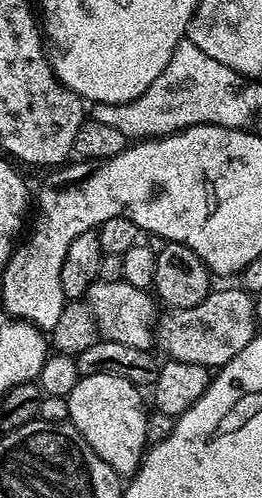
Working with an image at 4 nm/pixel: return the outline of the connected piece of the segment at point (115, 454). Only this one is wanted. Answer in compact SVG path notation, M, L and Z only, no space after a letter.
M100 374L78 377L67 397L68 421L83 436L83 440L91 444L93 451L103 456L103 460L111 464L113 471L122 476L137 473L147 449L147 409L145 410L141 394L142 391L131 380L123 380L123 376Z

